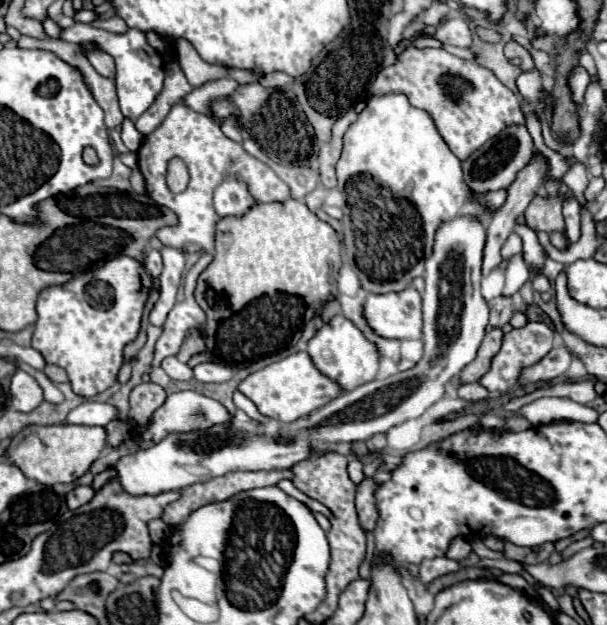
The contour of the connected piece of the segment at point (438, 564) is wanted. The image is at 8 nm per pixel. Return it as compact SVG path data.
M439 556L439 558L431 558L431 560L423 560L419 564L419 578L423 584L429 584L431 580L439 578L441 574L449 574L449 572L457 572L457 570L459 570L459 564L455 560Z

